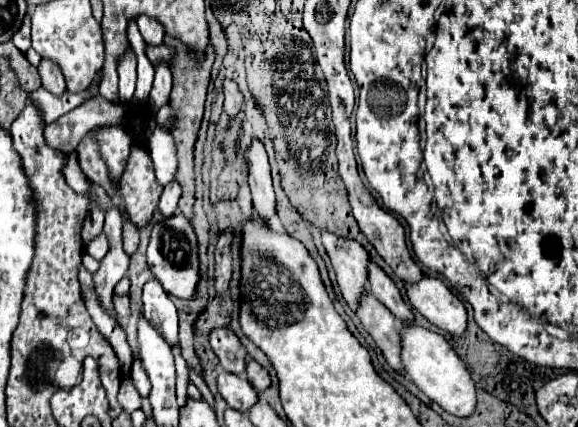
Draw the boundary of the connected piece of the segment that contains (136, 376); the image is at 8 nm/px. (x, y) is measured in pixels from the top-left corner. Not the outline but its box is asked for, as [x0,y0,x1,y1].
[131,357,151,395]

